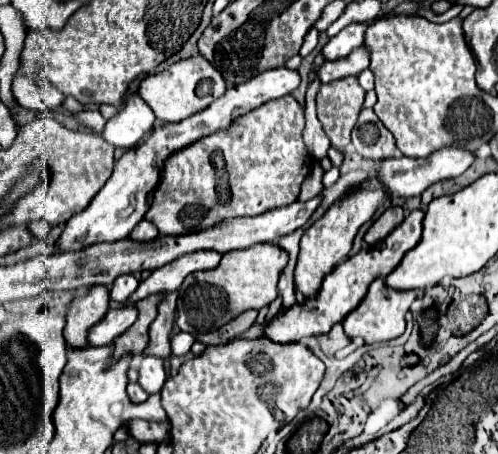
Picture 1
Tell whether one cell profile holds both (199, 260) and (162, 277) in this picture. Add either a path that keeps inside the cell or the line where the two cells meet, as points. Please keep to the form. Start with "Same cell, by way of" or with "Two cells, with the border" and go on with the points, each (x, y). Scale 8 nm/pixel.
Same cell, by way of (183, 266)

